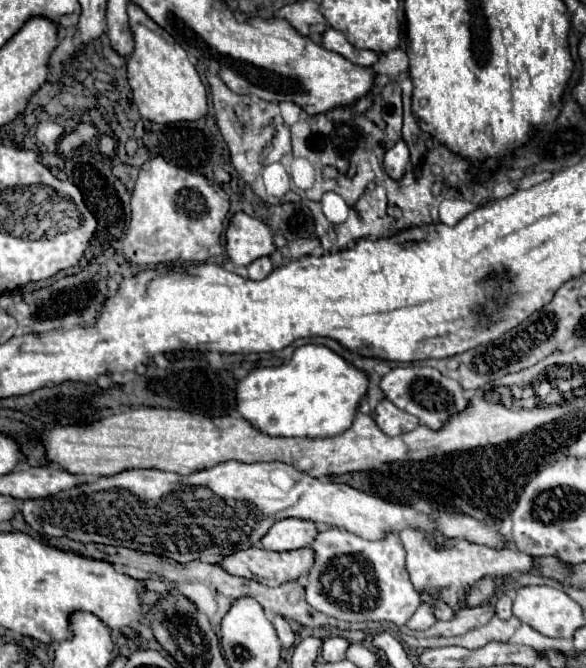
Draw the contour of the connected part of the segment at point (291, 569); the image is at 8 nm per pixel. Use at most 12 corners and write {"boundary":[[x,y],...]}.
{"boundary":[[247,548],[223,556],[233,576],[279,586],[305,576],[311,548]]}

